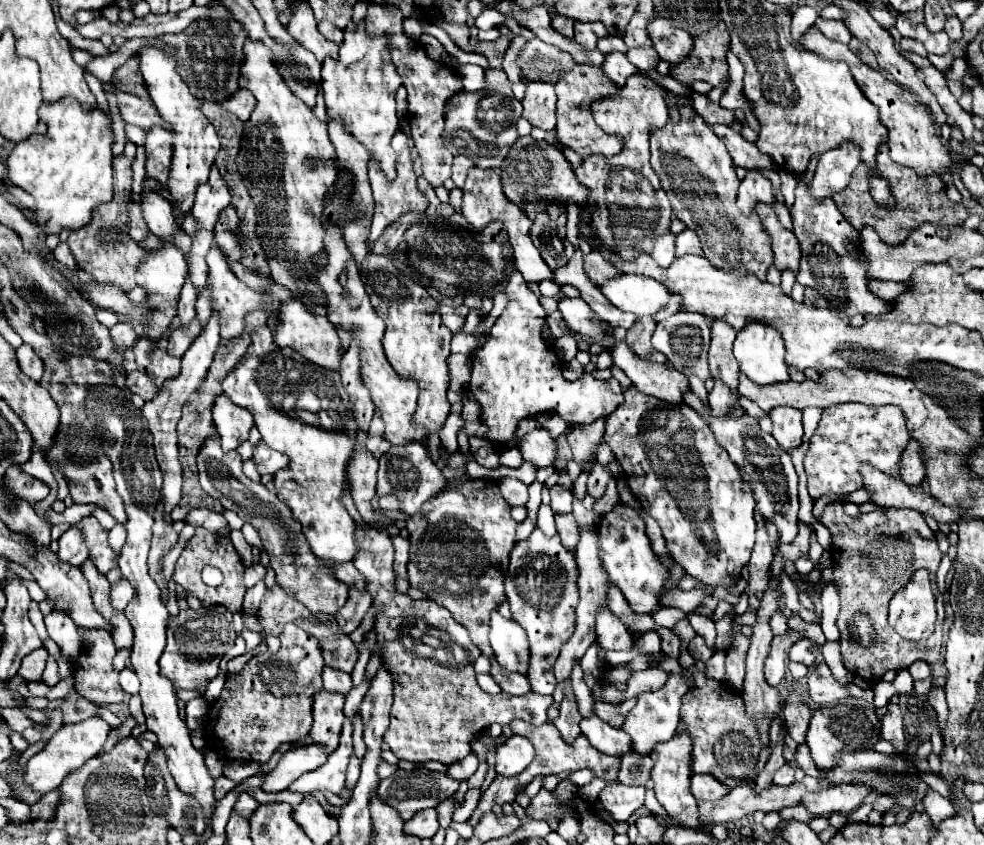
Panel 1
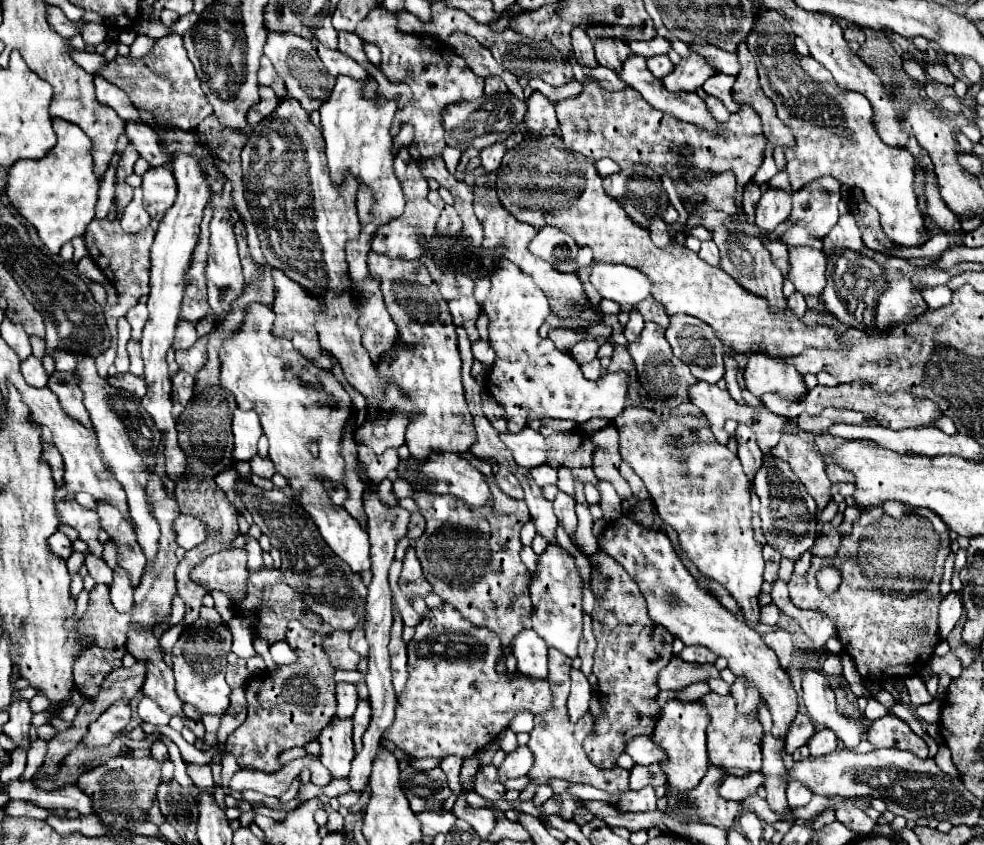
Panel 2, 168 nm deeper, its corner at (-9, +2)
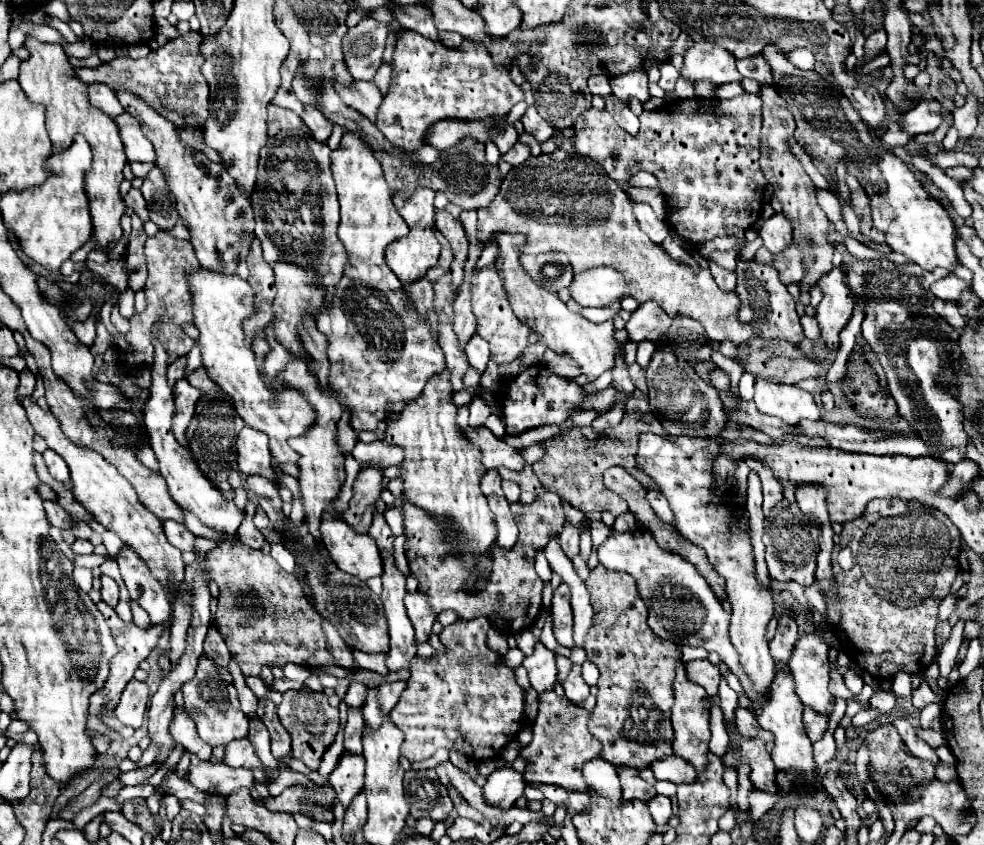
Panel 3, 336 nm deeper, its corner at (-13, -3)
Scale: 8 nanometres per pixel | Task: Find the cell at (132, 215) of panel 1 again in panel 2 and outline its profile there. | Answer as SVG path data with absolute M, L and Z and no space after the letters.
M141 189L135 191L133 201L127 205L127 209L123 211L123 219L121 219L121 227L127 233L139 233L143 229L147 229L151 223L149 213L143 207L143 193Z

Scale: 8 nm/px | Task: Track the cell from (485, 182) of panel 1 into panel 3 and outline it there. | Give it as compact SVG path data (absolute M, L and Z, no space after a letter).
M497 234L495 242L499 246L499 260L495 262L503 282L505 282L505 290L509 294L509 302L511 308L515 312L515 316L519 316L519 320L527 320L527 324L531 324L531 330L541 334L539 342L545 344L547 348L551 348L557 354L565 354L569 356L579 368L581 374L587 378L587 382L597 380L603 372L613 370L615 368L615 358L621 356L623 358L623 350L617 344L617 340L613 338L613 320L595 324L585 320L581 314L573 314L565 302L559 300L557 294L547 292L543 288L539 288L521 268L519 264L519 246L523 246L525 236L519 234Z

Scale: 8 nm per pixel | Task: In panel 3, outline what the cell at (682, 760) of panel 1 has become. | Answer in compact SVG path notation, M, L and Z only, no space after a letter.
M677 660L677 670L675 670L675 680L673 680L673 692L675 692L675 704L671 708L671 722L675 730L675 742L673 742L673 752L687 762L695 766L697 772L703 772L705 762L707 762L707 750L709 750L709 706L711 698L703 688L691 680L687 680L685 674L685 664Z

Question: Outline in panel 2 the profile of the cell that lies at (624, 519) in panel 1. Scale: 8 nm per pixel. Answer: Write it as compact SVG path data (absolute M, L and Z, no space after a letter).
M621 515L609 521L599 545L607 551L639 585L649 609L649 617L663 625L673 637L679 637L685 645L709 647L715 655L723 655L729 661L729 669L735 675L743 675L749 685L757 685L763 701L773 715L773 733L785 737L791 721L797 715L797 693L791 687L787 671L781 669L773 651L763 643L761 635L751 627L739 623L715 597L699 589L697 581L679 561L669 537L661 529L649 529Z

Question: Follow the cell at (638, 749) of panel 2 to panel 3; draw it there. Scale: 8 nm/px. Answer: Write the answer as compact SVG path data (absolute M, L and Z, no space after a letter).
M667 756L663 760L657 760L651 764L651 770L655 772L657 780L669 780L673 784L689 784L697 780L695 768L687 764L687 760L679 756Z

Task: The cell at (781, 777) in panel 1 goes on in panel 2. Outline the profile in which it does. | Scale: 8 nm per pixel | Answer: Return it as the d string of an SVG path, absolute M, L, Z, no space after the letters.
M791 779L791 783L787 783L787 801L791 807L803 807L809 803L809 799L811 791L807 791L803 783L799 783L797 779Z

